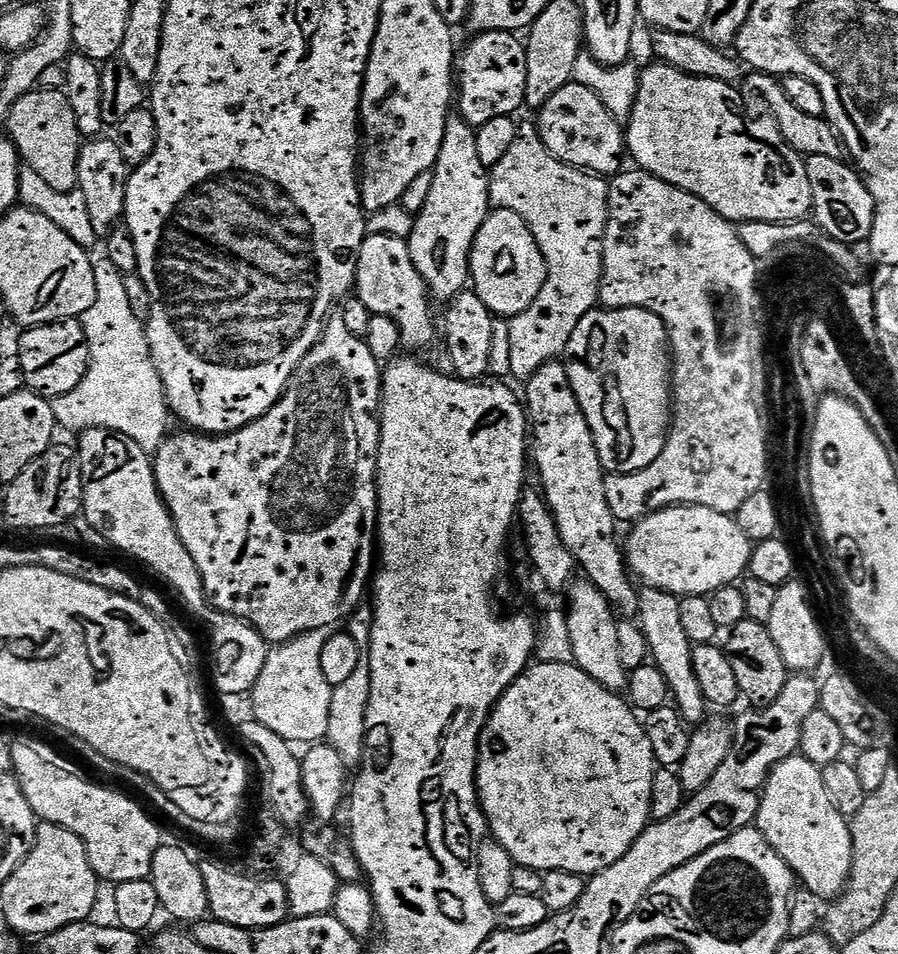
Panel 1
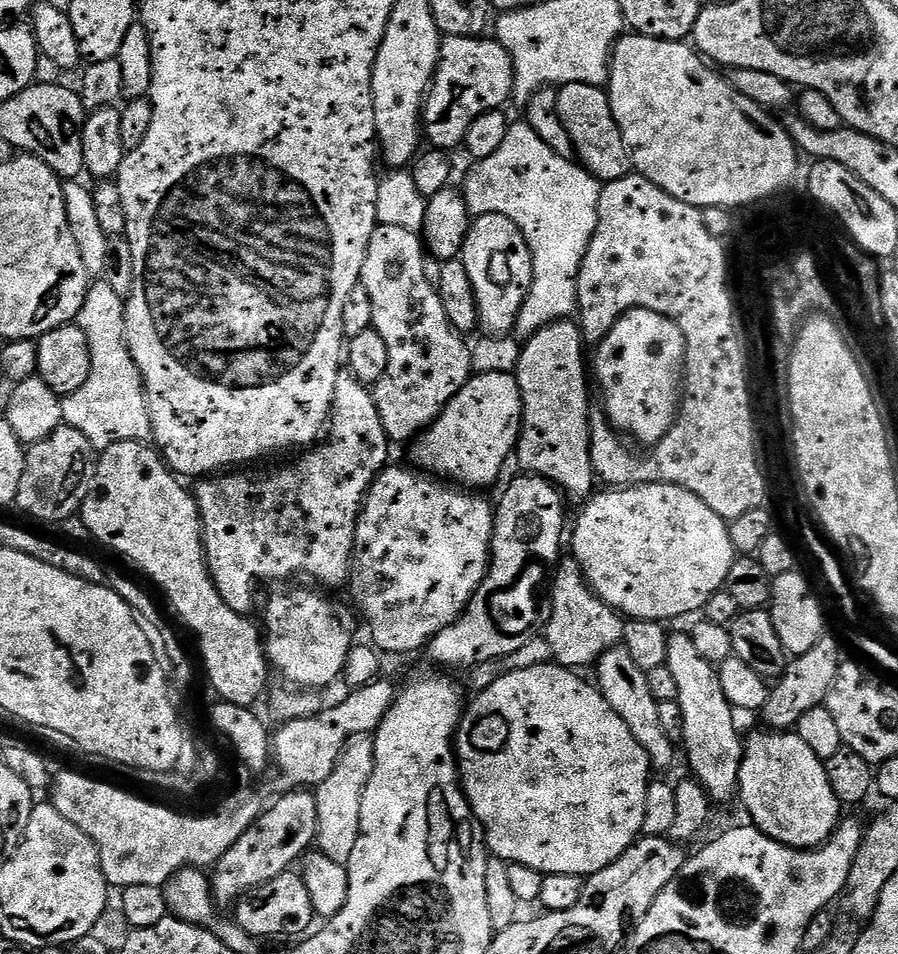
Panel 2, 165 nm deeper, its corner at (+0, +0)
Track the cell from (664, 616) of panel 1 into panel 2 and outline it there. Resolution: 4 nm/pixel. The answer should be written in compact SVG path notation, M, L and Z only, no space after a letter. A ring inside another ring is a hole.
M673 631L666 646L666 664L678 685L678 698L682 710L682 748L688 751L691 775L706 790L713 805L728 804L738 796L740 767L744 761L745 741L740 740L736 729L737 713L722 694L722 682L718 682L717 665L706 662L698 655L691 635L687 631Z

